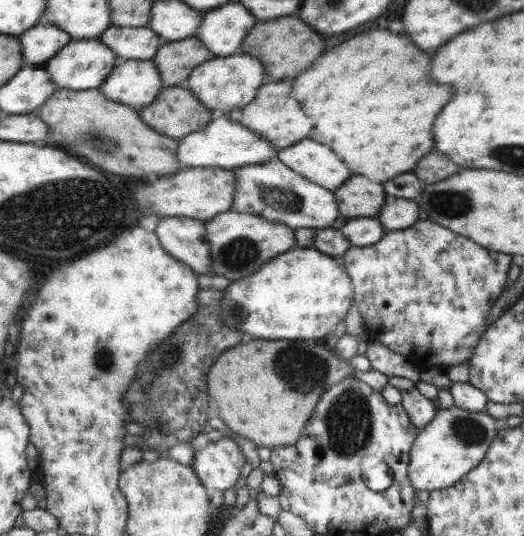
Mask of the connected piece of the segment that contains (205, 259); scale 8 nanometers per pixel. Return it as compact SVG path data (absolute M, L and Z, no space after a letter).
M186 217L162 218L157 223L153 233L166 254L189 266L195 274L204 276L204 278L214 275L209 270L209 252L203 221Z

